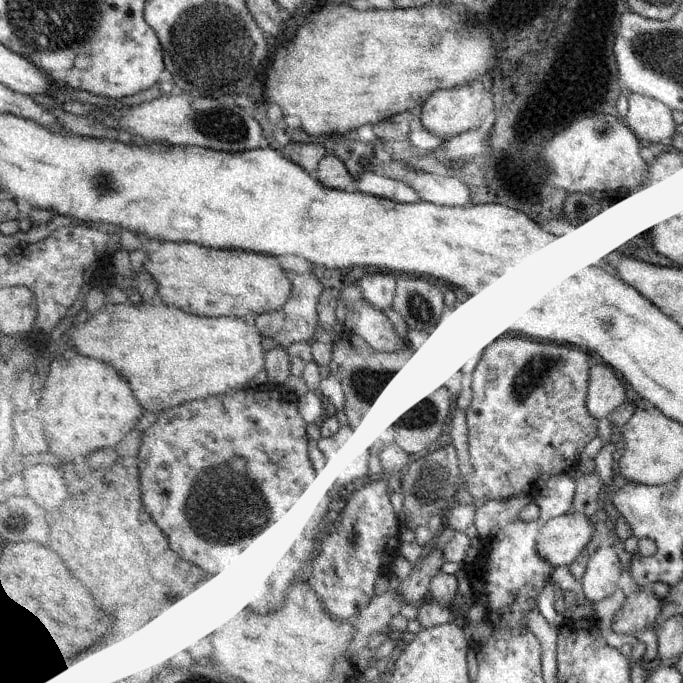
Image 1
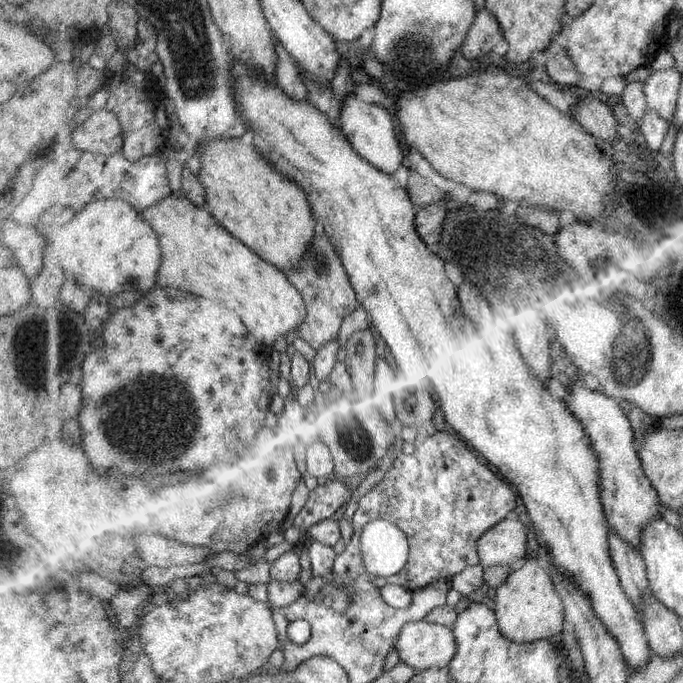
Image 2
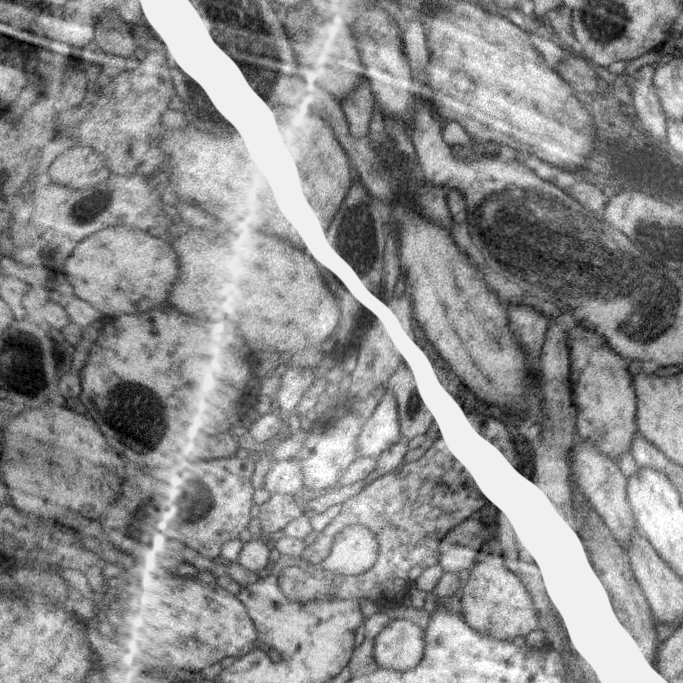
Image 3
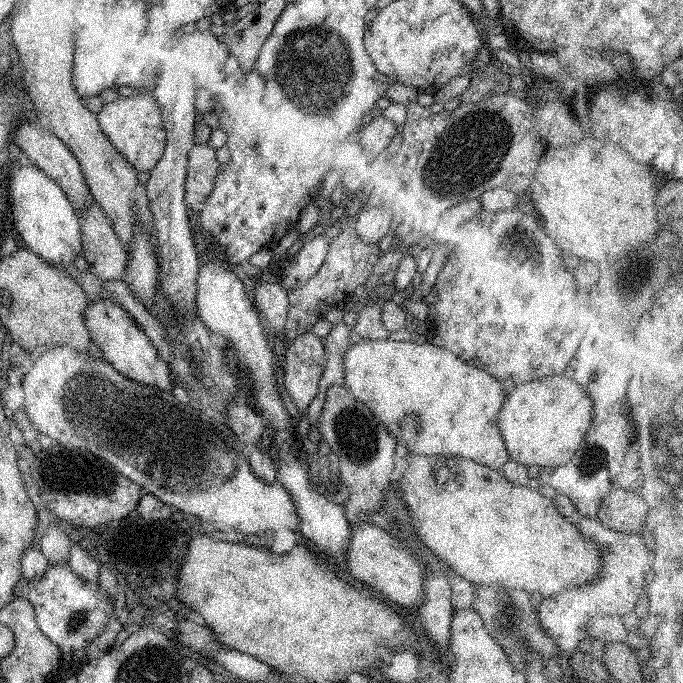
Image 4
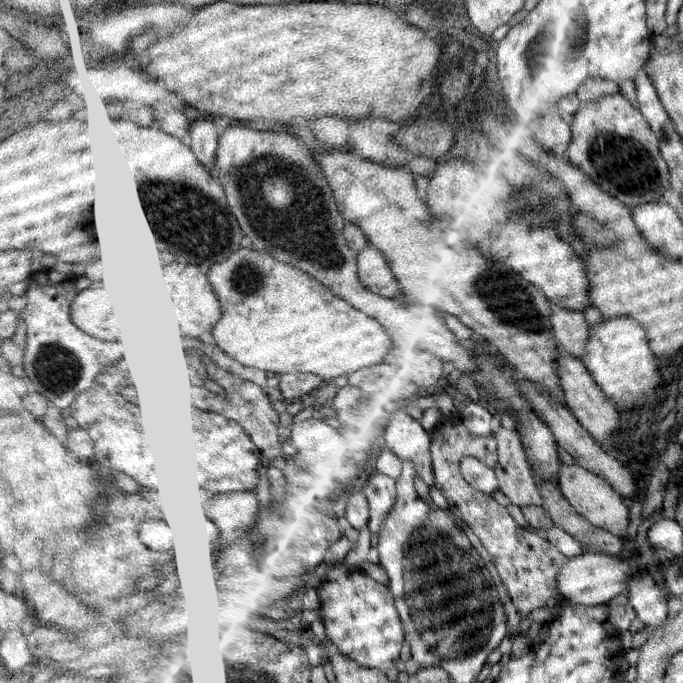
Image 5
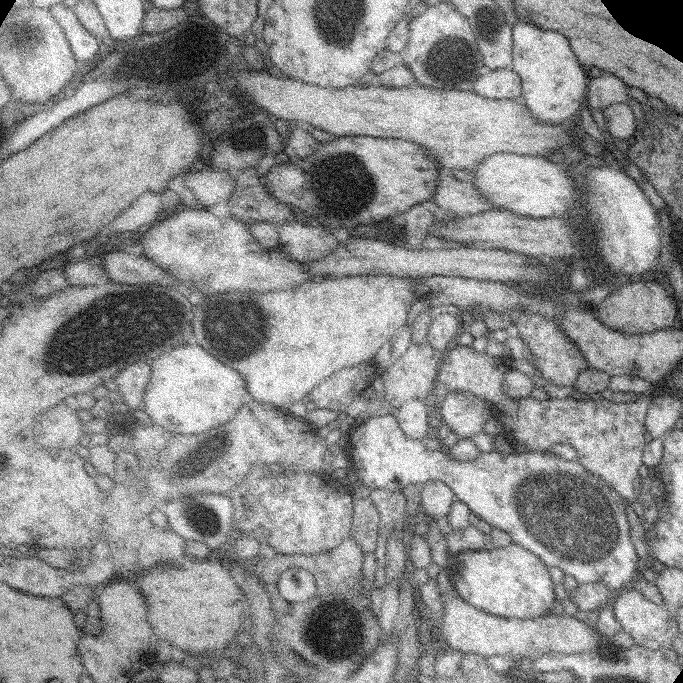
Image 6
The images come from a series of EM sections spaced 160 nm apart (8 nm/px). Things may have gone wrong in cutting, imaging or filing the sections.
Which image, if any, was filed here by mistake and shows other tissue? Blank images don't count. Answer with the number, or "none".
none

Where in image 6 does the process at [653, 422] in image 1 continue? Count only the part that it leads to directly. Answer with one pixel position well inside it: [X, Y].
[636, 305]

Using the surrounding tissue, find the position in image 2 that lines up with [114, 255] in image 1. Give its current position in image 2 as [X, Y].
[208, 150]

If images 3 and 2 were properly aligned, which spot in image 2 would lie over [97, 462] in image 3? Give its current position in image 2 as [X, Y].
[101, 475]

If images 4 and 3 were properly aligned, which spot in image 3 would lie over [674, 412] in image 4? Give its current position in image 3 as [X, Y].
[3, 261]

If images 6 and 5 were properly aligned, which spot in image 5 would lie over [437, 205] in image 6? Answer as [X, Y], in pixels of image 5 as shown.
[517, 287]

